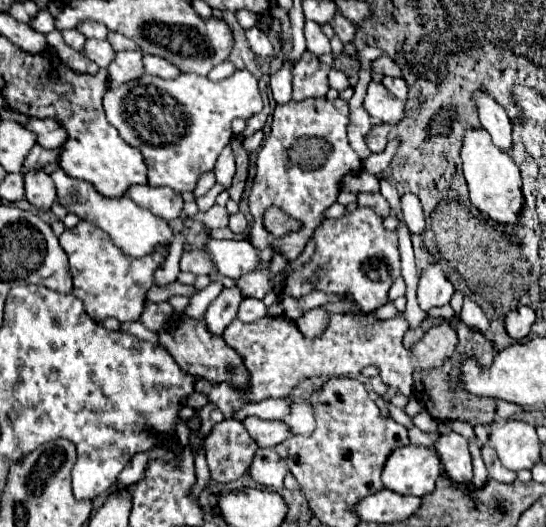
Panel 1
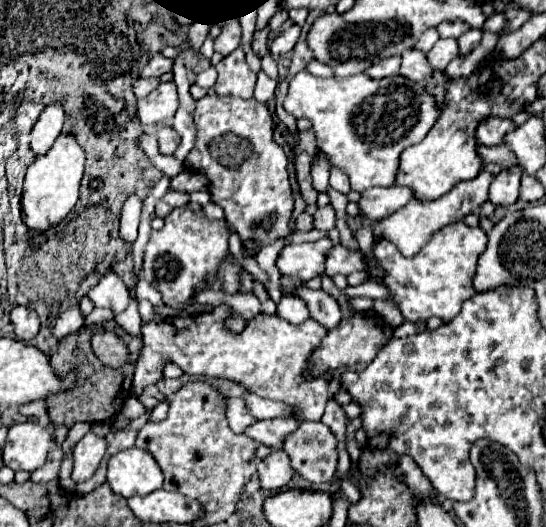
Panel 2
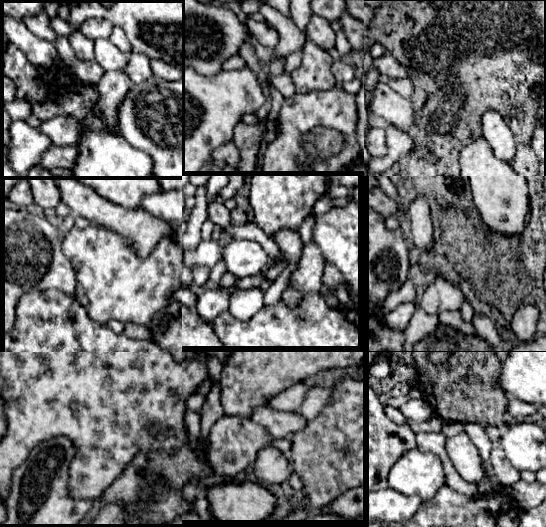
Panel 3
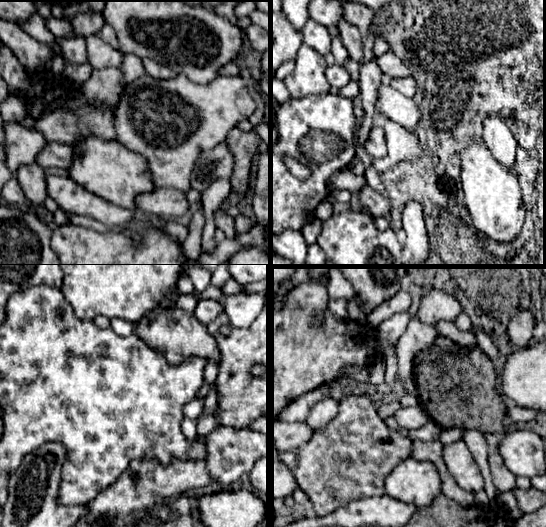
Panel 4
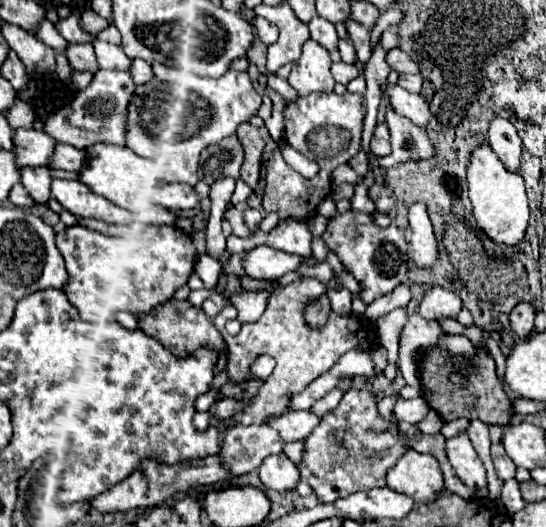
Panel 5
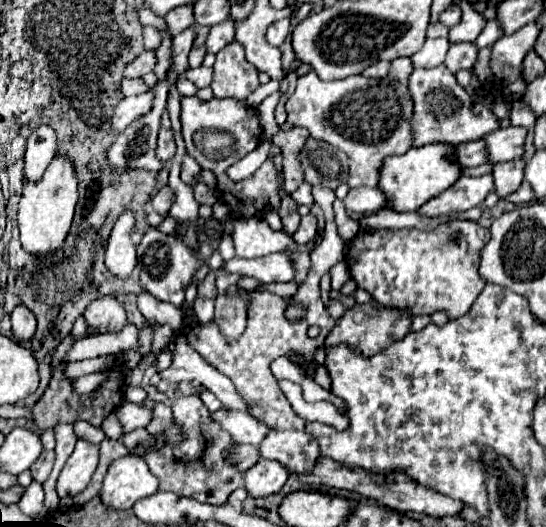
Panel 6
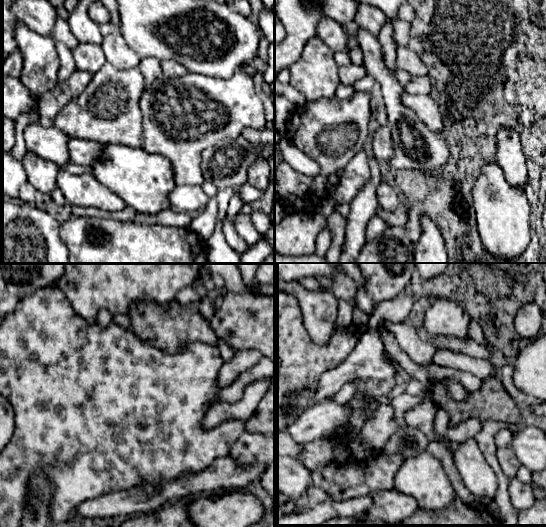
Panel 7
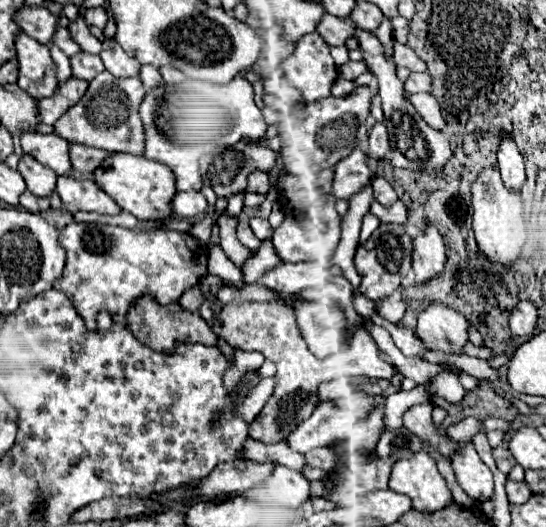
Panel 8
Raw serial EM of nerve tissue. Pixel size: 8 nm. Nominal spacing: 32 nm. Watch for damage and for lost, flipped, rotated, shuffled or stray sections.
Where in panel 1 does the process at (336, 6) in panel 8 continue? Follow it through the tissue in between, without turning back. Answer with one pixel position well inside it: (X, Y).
(320, 11)

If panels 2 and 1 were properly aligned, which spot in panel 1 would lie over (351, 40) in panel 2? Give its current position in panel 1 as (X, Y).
(194, 40)

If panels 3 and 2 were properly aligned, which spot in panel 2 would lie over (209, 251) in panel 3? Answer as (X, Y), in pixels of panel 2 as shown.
(330, 257)

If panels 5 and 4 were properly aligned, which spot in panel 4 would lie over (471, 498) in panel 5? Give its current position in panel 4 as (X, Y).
(470, 507)

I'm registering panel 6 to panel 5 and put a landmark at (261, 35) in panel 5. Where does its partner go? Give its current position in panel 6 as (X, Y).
(285, 39)

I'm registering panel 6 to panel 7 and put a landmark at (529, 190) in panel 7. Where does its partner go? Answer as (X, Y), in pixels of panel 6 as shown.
(19, 192)

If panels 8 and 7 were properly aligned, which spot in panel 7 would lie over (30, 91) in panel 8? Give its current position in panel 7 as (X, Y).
(32, 84)

